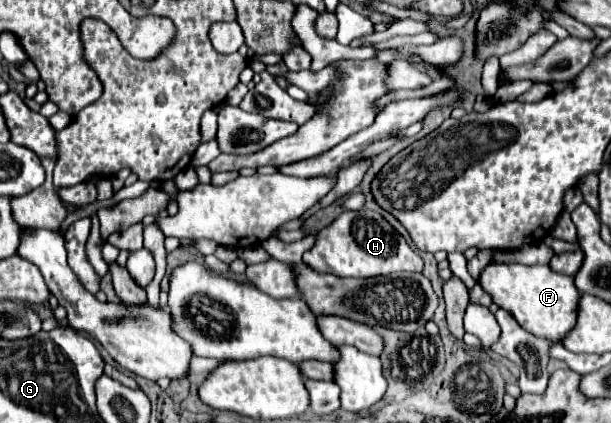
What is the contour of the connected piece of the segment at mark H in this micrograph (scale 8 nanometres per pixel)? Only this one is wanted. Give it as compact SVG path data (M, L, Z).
M365 209L343 211L331 225L321 229L315 247L303 253L303 263L317 273L357 279L423 269L423 259L407 245L407 241L379 213Z

